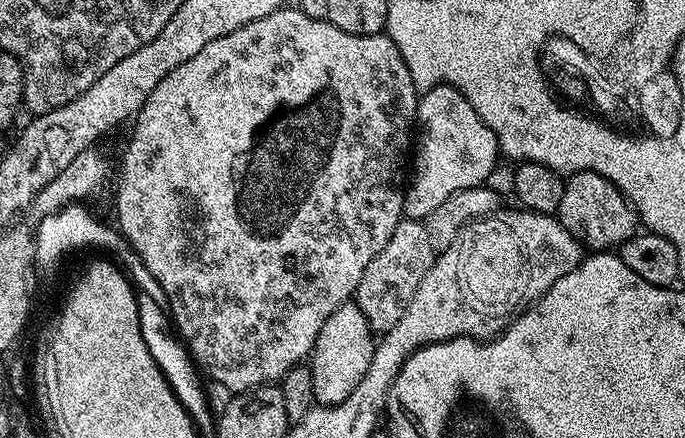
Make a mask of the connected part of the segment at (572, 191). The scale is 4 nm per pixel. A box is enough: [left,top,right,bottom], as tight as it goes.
[554,172,638,253]

